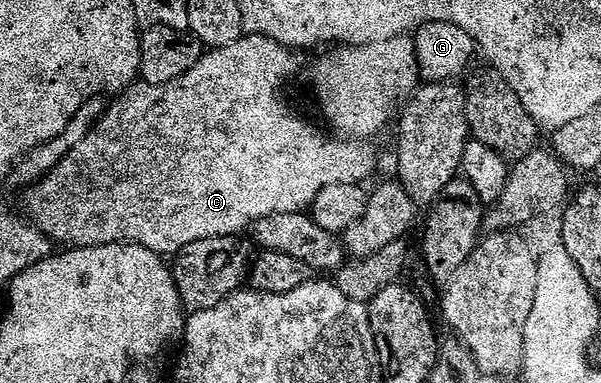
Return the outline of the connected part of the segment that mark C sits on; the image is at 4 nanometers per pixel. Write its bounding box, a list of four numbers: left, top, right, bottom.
[29,34,323,257]

